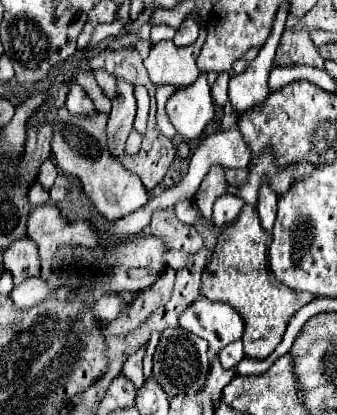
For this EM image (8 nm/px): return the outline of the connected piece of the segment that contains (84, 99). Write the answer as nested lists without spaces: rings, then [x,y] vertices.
[[[78,83],[70,85],[68,97],[66,97],[66,107],[74,115],[92,115],[92,113],[96,113],[90,97],[86,95],[86,91]]]

